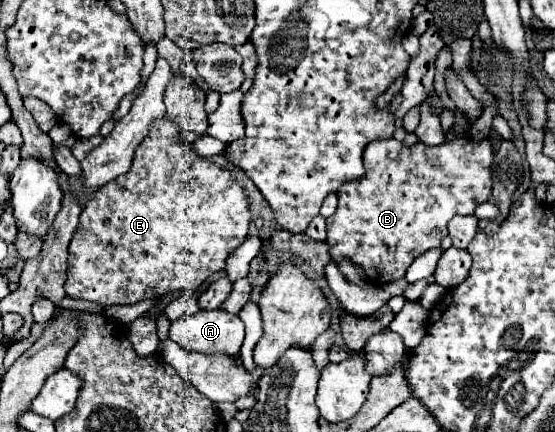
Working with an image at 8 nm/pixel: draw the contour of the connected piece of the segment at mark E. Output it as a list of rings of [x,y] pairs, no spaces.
[[[160,119],[160,123],[156,123],[156,127],[152,127],[148,139],[144,139],[144,143],[138,147],[130,171],[105,184],[86,203],[86,207],[80,215],[80,225],[68,247],[68,279],[66,279],[66,287],[64,287],[68,297],[90,299],[90,301],[98,301],[104,305],[128,305],[128,303],[138,303],[142,299],[150,299],[156,295],[166,295],[170,291],[196,291],[212,273],[216,273],[224,267],[226,257],[244,241],[250,219],[252,219],[252,215],[248,211],[248,199],[246,199],[244,187],[228,171],[220,169],[216,163],[210,163],[210,161],[194,155],[192,145],[184,143],[180,135],[182,135],[182,131],[180,131],[180,127],[176,127],[176,123],[172,123],[168,119]]]

